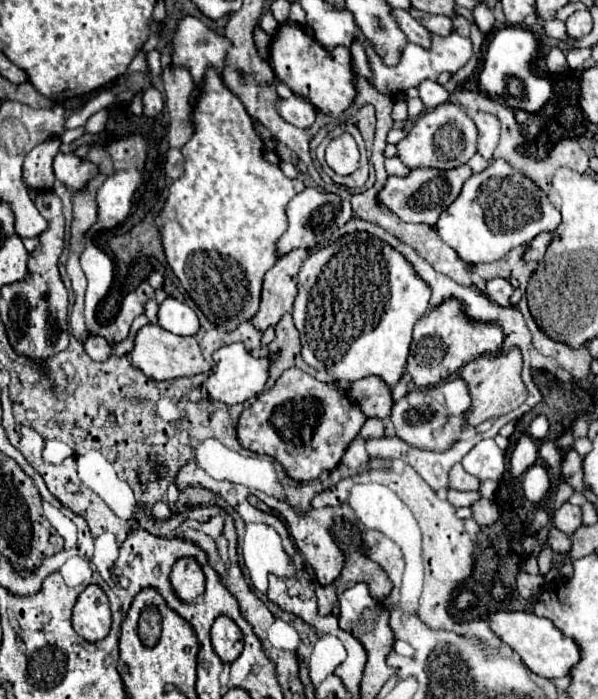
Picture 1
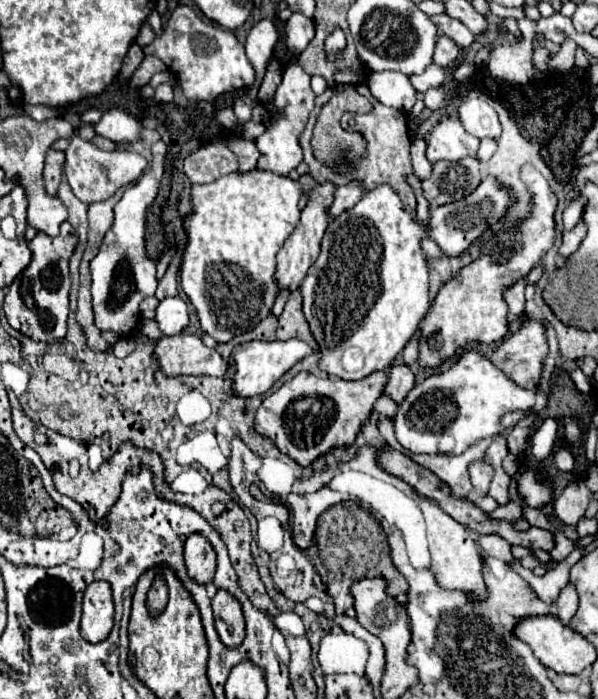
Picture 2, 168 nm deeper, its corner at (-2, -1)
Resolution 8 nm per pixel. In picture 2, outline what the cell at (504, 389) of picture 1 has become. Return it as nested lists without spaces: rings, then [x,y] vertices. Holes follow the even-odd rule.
[[[528,321],[514,335],[506,337],[502,345],[488,355],[488,359],[520,387],[534,389],[546,355],[548,343],[544,327],[538,321]]]

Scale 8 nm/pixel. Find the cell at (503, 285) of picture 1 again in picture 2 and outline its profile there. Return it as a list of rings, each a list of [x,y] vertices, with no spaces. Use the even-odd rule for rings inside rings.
[[[518,281],[510,287],[506,287],[506,291],[504,291],[506,305],[508,305],[510,313],[514,313],[514,315],[522,315],[522,311],[524,311],[524,287],[526,287],[524,281]]]

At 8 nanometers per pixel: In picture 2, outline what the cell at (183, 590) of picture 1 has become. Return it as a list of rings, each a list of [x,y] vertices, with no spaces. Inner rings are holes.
[[[190,535],[184,545],[184,563],[188,575],[198,583],[212,583],[216,571],[216,553],[202,535]]]

